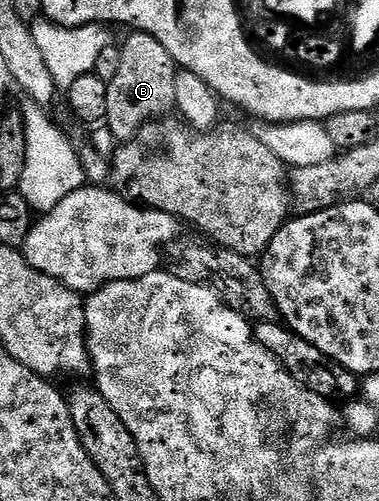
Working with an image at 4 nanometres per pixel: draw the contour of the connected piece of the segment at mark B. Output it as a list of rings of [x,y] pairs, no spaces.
[[[140,31],[130,32],[130,37],[125,42],[120,42],[121,56],[119,71],[116,72],[115,79],[109,82],[107,87],[107,115],[104,124],[109,125],[111,132],[117,136],[118,142],[129,141],[138,131],[144,127],[148,121],[160,119],[174,108],[175,101],[175,81],[179,66],[174,61],[173,56],[155,39],[155,35]]]

